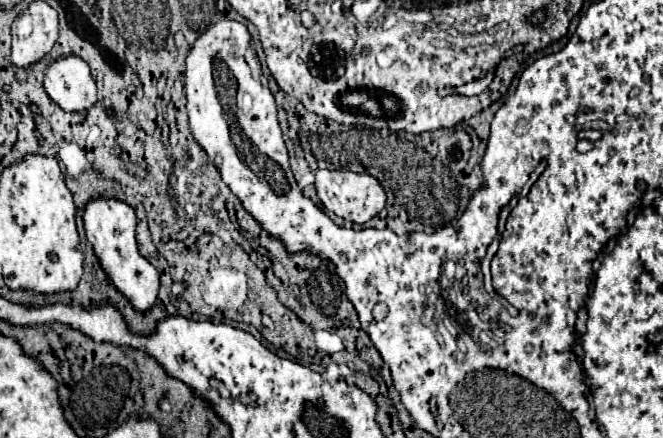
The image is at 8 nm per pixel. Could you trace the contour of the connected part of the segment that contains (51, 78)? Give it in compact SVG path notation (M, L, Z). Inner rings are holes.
M80 55L54 59L44 73L44 89L64 111L86 113L96 103L96 81Z

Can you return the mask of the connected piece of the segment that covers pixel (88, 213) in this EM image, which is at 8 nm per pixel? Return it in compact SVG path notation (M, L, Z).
M96 197L86 203L82 211L82 219L84 219L86 237L92 243L94 253L98 255L100 265L108 273L108 279L114 283L114 287L122 291L138 311L150 309L160 289L160 275L156 267L152 267L138 253L136 239L134 239L134 231L136 231L134 209L116 197Z

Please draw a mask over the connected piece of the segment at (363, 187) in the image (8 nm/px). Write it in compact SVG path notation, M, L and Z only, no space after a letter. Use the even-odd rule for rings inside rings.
M318 169L316 171L316 191L318 191L322 205L328 211L356 225L364 225L366 221L374 219L386 207L386 191L382 183L368 173L354 173L348 169L336 169L336 171Z

